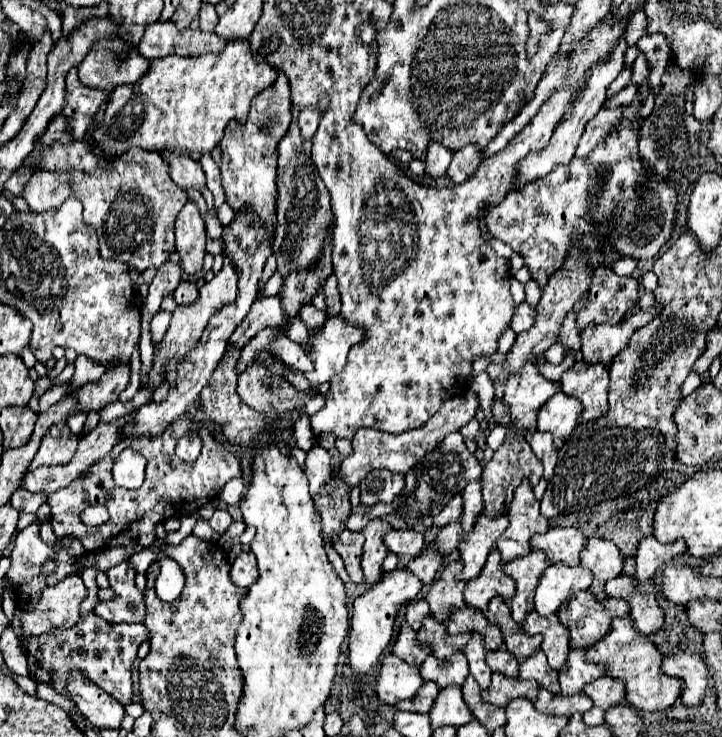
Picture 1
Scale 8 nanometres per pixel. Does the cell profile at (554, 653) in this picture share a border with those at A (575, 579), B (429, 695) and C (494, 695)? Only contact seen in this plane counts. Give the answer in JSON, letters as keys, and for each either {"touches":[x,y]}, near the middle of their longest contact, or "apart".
{"A":{"touches":[543,615]},"B":"apart","C":"apart"}

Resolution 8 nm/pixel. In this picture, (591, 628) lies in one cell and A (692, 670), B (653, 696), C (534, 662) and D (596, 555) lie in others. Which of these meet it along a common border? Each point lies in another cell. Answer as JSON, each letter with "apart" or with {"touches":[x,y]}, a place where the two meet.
{"A":"apart","B":{"touches":[608,631]},"C":"apart","D":{"touches":[595,597]}}

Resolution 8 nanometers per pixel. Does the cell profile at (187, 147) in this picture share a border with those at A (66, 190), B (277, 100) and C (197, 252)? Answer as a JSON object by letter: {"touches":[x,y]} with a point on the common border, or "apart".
{"A":{"touches":[130,148]},"B":{"touches":[248,109]},"C":"apart"}

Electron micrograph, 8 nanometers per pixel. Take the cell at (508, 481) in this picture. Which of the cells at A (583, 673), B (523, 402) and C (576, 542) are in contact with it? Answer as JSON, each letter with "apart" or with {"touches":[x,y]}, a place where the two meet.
{"A":"apart","B":{"touches":[517,434]},"C":"apart"}

